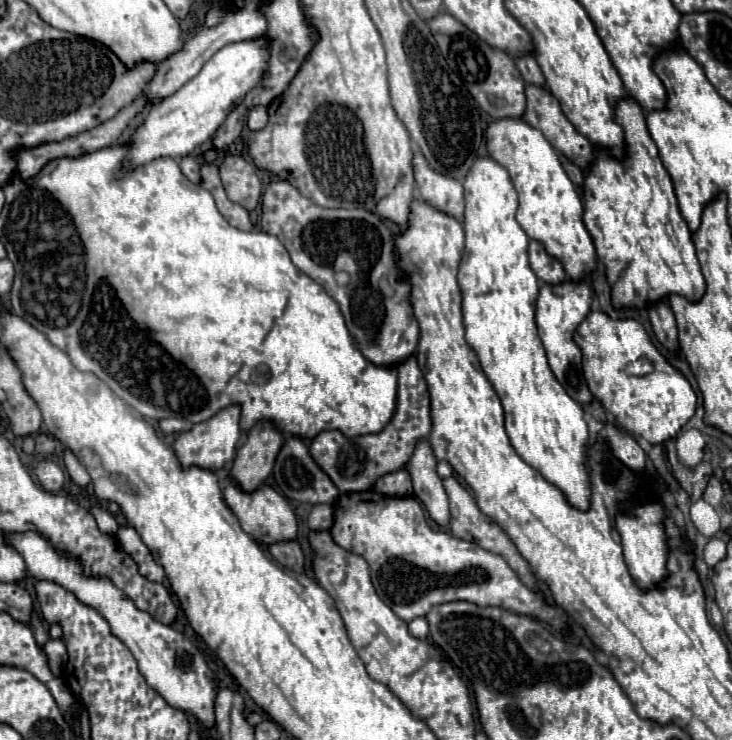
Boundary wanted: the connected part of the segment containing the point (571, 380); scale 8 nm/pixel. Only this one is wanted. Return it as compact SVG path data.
M564 280L562 284L544 284L540 282L538 302L534 304L534 320L538 328L538 336L546 348L548 364L558 378L558 382L566 388L566 392L580 404L588 404L592 400L592 394L586 386L586 380L582 376L582 352L574 342L574 330L580 326L580 322L590 314L592 306L592 288L588 280Z

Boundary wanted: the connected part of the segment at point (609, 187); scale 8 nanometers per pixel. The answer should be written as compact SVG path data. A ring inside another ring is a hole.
M628 98L616 104L616 122L622 124L626 132L626 160L620 162L608 152L596 152L590 174L584 182L584 224L594 240L598 260L606 266L606 278L612 288L612 304L614 308L648 308L672 294L698 302L706 290L706 282L700 272L692 234L680 214L672 178L658 158L658 148L646 128L644 112L636 100Z

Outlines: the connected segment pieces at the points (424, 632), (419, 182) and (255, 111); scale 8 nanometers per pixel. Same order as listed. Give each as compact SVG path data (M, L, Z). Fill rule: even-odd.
M414 618L408 624L408 630L410 630L410 634L414 634L414 638L422 638L422 640L428 638L428 622L424 618Z
M414 150L412 168L414 168L414 178L416 178L416 196L426 200L430 206L462 220L464 216L462 182L432 170L420 150Z
M254 106L248 112L248 126L250 130L262 130L268 122L268 112L264 106Z

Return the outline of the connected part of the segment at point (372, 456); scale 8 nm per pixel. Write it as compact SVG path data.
M410 356L400 364L398 372L398 394L396 394L396 410L388 426L380 434L346 438L338 430L328 430L318 434L310 444L310 454L318 462L318 466L332 478L340 492L362 492L368 490L380 476L388 472L402 470L408 458L414 452L414 444L420 438L430 434L430 396L426 388L426 380L418 368L416 356Z

